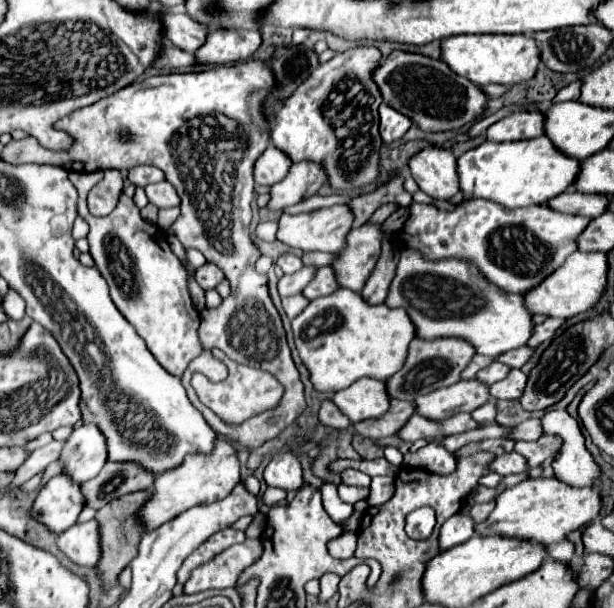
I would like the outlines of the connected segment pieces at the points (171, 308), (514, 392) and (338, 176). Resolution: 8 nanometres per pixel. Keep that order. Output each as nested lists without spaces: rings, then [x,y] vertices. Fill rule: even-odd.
[[[102,171],[68,173],[72,185],[78,189],[78,215],[90,225],[88,245],[90,255],[100,275],[110,285],[110,297],[118,311],[132,323],[136,333],[146,341],[154,359],[176,377],[182,377],[188,363],[202,353],[198,341],[200,315],[192,305],[188,293],[188,271],[172,253],[168,241],[152,223],[140,217],[140,209],[126,195],[120,197],[118,207],[106,217],[94,217],[86,207],[88,191],[102,179]]]
[[[512,369],[506,379],[490,385],[490,395],[496,399],[520,399],[526,389],[528,377],[520,369]]]
[[[354,47],[332,57],[310,73],[276,113],[272,143],[294,163],[304,159],[326,163],[330,157],[330,185],[336,189],[356,189],[372,183],[378,175],[382,149],[378,105],[382,103],[382,93],[372,73],[380,67],[380,59],[382,55],[376,47]]]

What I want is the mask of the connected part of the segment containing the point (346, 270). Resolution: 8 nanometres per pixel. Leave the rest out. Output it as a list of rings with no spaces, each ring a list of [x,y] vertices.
[[[366,223],[358,229],[352,229],[348,235],[348,247],[338,253],[338,259],[332,265],[342,287],[362,291],[380,257],[382,239],[384,231],[380,225]]]

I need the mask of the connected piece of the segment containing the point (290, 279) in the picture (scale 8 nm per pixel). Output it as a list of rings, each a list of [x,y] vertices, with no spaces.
[[[304,265],[300,271],[296,271],[292,275],[284,275],[278,283],[280,295],[288,297],[288,295],[294,295],[294,293],[300,293],[308,285],[308,281],[314,279],[314,273],[316,273],[314,265]]]

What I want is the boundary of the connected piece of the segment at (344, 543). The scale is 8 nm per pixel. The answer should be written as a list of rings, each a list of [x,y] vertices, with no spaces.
[[[342,533],[340,537],[328,543],[328,551],[332,553],[332,557],[340,557],[340,559],[352,557],[354,549],[356,549],[356,533]]]

